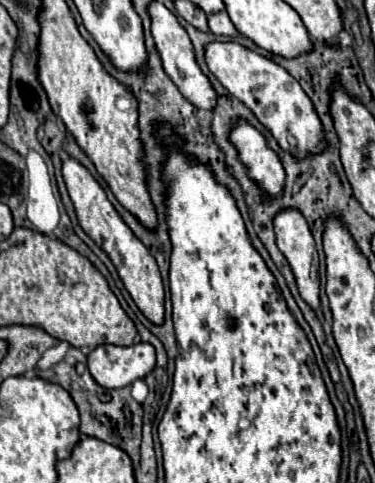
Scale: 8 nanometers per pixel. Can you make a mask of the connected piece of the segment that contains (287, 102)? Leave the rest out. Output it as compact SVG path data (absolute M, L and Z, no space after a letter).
M233 41L207 43L205 61L209 71L219 79L219 83L255 113L255 117L273 133L273 137L285 151L291 151L297 157L305 157L309 153L325 149L321 121L315 113L311 99L281 65Z

